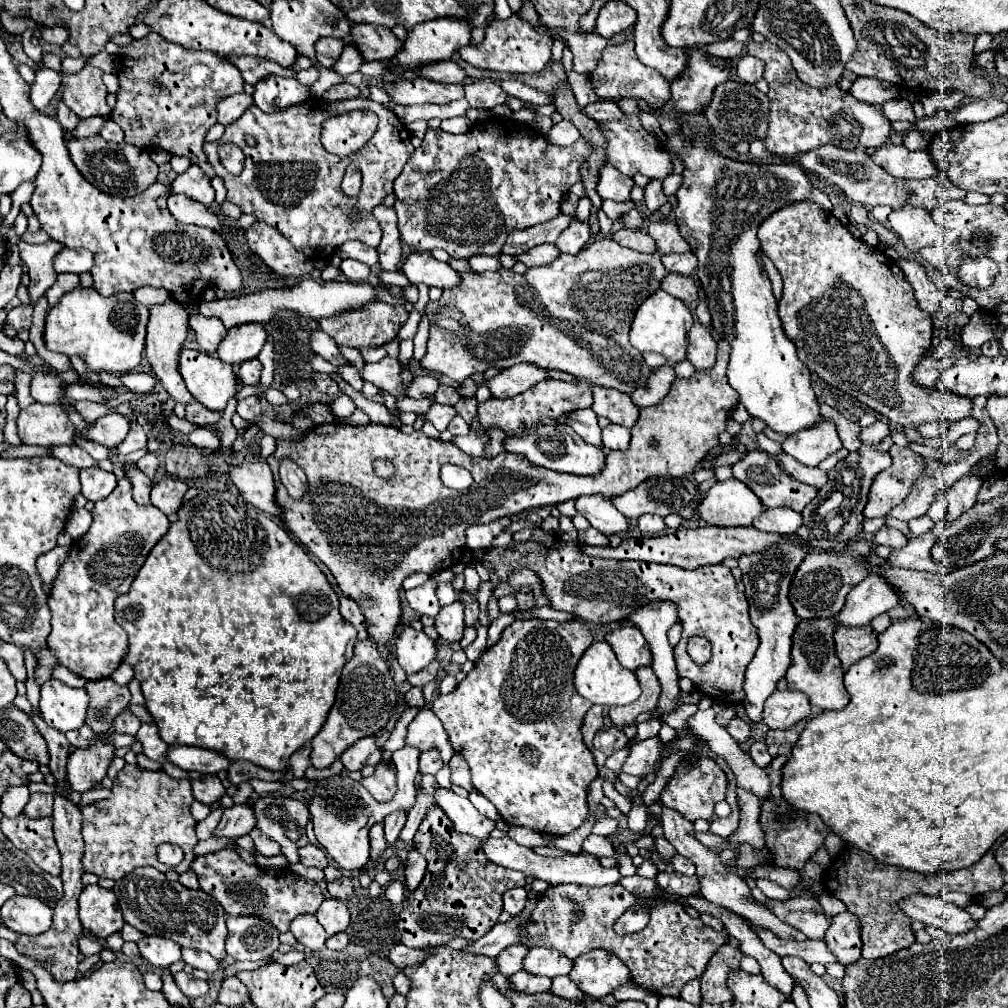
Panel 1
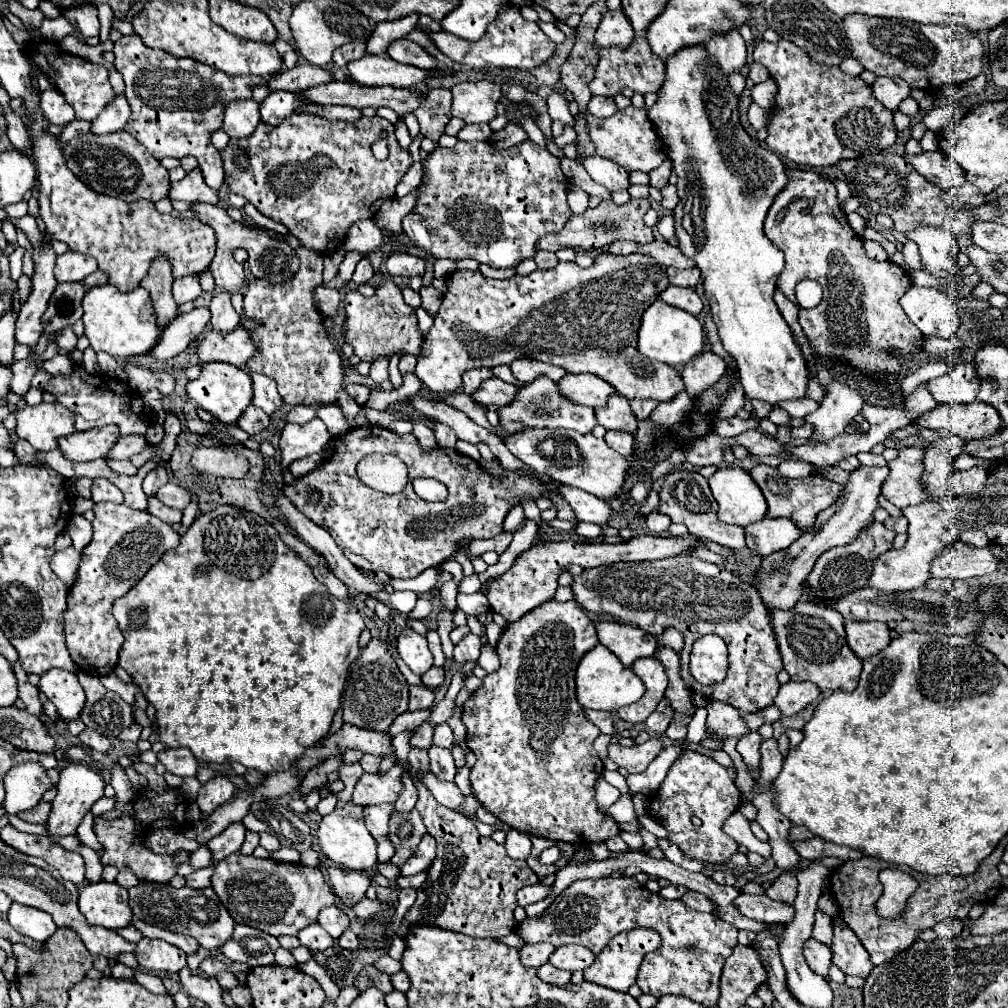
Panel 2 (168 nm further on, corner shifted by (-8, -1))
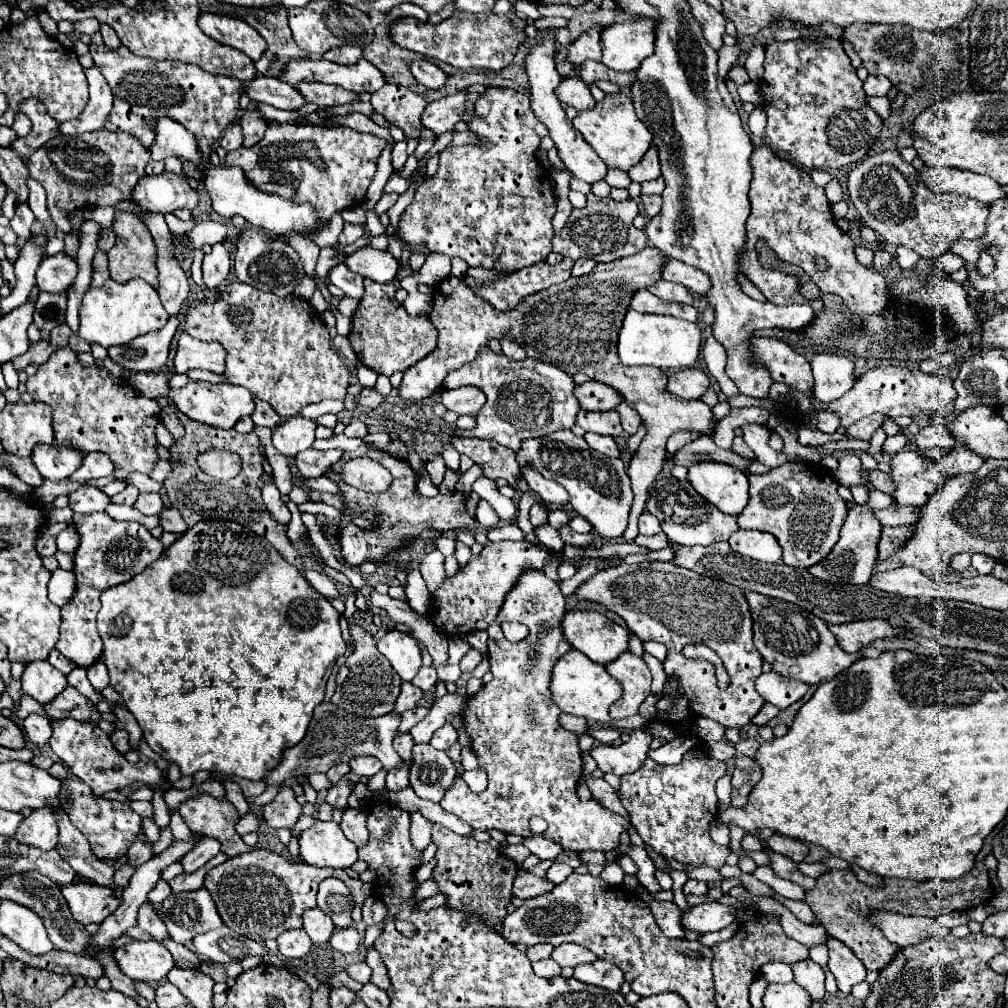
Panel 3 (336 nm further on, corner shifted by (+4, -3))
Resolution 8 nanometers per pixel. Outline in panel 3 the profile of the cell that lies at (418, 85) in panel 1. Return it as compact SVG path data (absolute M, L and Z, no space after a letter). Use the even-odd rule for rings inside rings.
M256 76L252 82L246 82L246 96L282 110L300 110L308 102L294 86L276 76Z

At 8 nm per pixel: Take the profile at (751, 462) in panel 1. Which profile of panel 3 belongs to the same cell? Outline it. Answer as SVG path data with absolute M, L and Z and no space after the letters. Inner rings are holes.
M786 462L766 474L748 474L750 502L738 516L738 526L764 530L776 536L784 550L784 562L794 568L808 568L820 562L838 542L848 504L838 496L838 482L830 470L812 462Z

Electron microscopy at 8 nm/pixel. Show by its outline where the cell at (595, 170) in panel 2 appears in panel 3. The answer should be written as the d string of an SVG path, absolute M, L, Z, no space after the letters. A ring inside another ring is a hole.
M542 34L542 36L544 36L544 40L538 46L534 46L530 50L530 54L526 56L526 72L528 72L528 78L530 78L530 104L532 104L532 112L548 128L550 138L554 140L554 144L558 148L558 154L562 158L564 166L572 172L572 176L576 176L576 178L580 178L580 180L584 180L588 184L600 182L600 180L604 180L608 168L598 158L598 154L584 142L584 138L580 138L580 132L576 132L572 122L566 118L564 108L560 106L560 100L556 96L556 86L560 84L562 78L560 78L560 74L556 72L556 66L554 66L554 58L556 58L554 40L548 34Z

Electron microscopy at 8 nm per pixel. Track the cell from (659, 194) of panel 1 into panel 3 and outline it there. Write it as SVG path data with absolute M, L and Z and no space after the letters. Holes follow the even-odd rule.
M656 146L648 148L648 154L644 154L644 158L640 160L640 164L636 164L632 170L628 170L630 180L634 182L646 182L646 180L654 180L660 176L660 162L658 162L658 150Z

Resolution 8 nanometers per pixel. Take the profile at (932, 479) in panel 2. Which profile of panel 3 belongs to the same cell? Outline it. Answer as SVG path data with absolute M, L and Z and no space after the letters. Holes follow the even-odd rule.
M932 424L922 428L916 438L914 438L916 446L920 450L928 450L928 448L952 448L956 444L956 440L952 438L952 434L948 434L948 430L944 430L942 424Z

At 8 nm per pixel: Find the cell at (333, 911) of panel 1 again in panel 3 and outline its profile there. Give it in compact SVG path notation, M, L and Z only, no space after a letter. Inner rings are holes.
M310 908L302 914L304 920L304 930L306 934L312 938L312 942L322 944L328 942L332 932L334 932L334 924L330 920L328 914L324 914L320 908Z

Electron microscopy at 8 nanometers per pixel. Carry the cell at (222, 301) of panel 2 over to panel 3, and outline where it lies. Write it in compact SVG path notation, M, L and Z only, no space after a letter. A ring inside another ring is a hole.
M222 242L214 244L212 246L212 252L208 256L204 256L204 262L202 262L202 278L204 278L204 288L214 288L214 286L220 286L226 276L230 274L230 254L228 250L224 248Z

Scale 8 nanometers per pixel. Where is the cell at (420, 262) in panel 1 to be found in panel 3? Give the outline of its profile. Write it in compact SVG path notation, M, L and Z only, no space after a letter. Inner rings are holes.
M362 248L348 256L348 268L364 278L374 282L390 282L394 280L394 256L390 252L380 252L374 248Z

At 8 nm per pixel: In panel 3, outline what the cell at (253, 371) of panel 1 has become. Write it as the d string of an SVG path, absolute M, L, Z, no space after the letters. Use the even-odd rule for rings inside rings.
M254 398L254 402L256 402L256 408L252 412L252 420L254 420L256 426L274 428L274 426L278 426L282 422L282 418L272 410L272 406L268 402L258 400L258 398Z

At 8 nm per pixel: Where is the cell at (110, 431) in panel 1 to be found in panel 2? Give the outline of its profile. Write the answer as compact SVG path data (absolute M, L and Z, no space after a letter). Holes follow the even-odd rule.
M104 426L86 432L74 432L58 440L58 450L70 462L88 462L104 458L118 440L116 426Z

